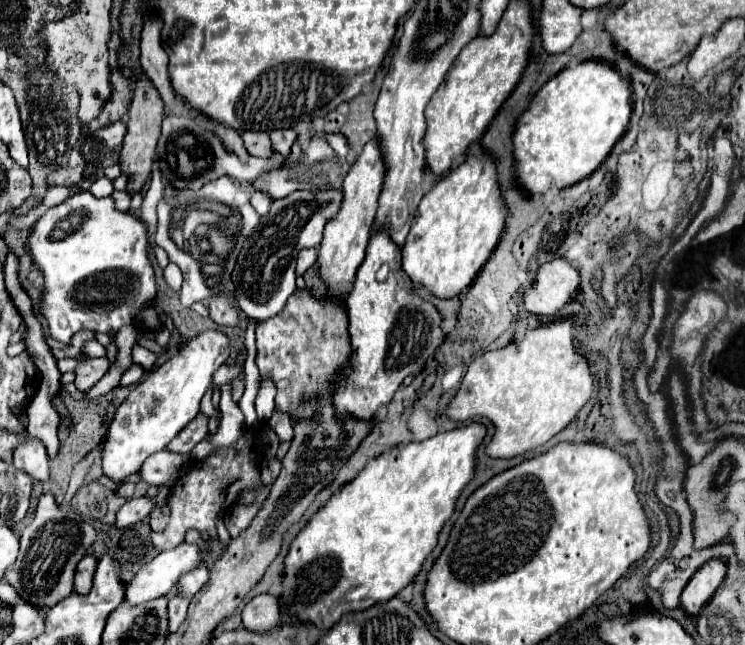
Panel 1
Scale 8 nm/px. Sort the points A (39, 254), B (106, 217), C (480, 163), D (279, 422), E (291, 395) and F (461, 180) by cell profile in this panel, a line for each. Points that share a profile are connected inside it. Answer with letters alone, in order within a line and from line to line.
A B
C F
D
E

